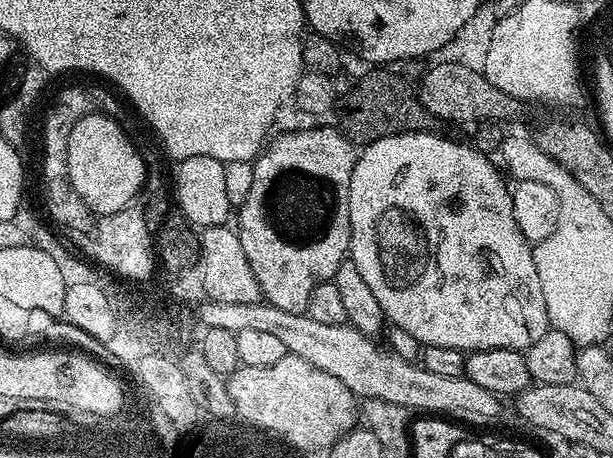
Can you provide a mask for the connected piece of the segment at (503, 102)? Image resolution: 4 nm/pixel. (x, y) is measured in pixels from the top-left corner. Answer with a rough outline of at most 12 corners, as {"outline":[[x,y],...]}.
{"outline":[[442,59],[416,85],[438,121],[513,120],[522,101]]}

